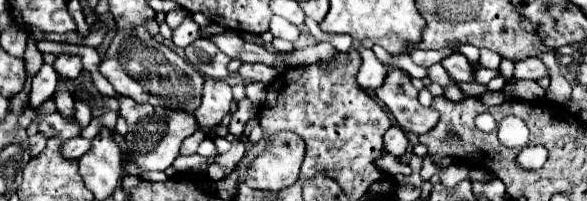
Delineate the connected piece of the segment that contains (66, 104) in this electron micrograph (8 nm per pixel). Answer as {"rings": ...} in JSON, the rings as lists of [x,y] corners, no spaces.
{"rings":[[[59,78],[59,86],[57,92],[53,96],[57,110],[65,116],[65,118],[73,118],[75,116],[75,106],[73,106],[73,96],[65,90],[65,78]]]}

